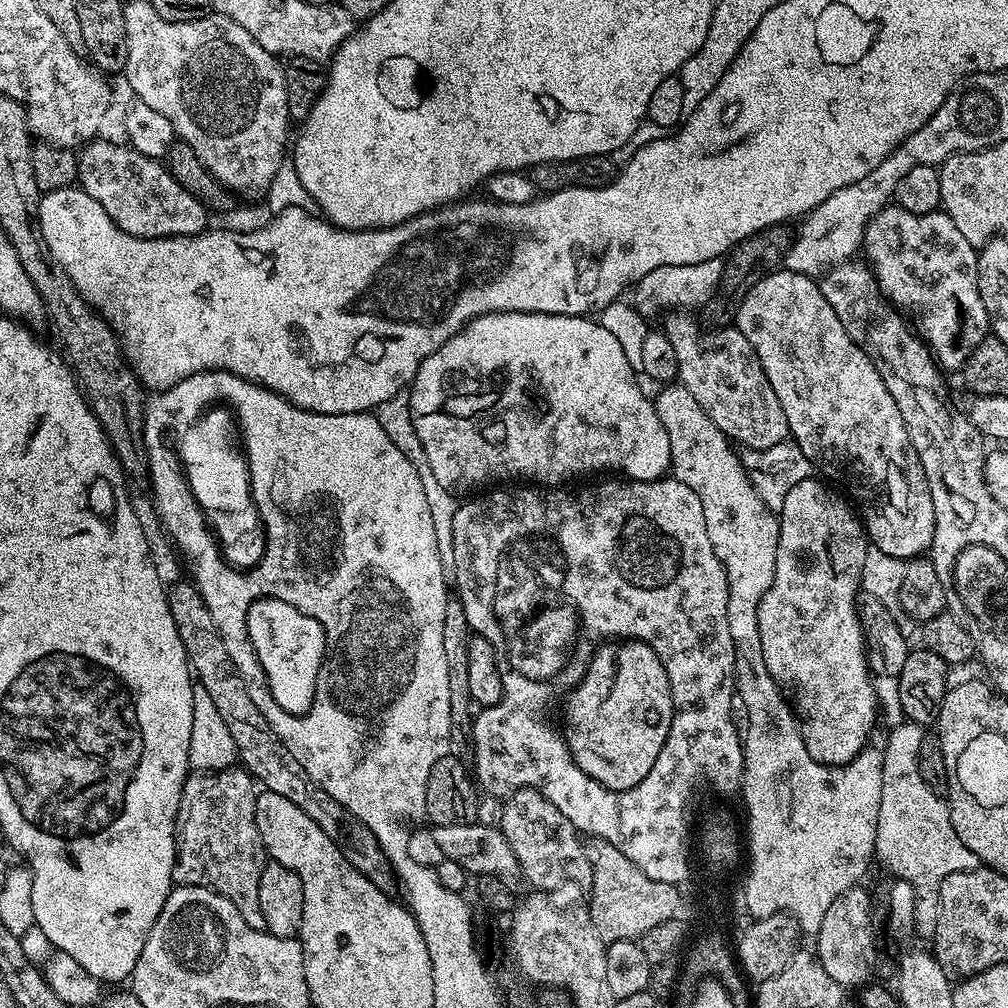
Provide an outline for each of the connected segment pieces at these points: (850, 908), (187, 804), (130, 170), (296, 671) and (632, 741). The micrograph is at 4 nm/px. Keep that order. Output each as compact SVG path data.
M864 886L846 890L834 898L834 903L826 909L826 915L822 918L822 926L814 933L814 940L814 955L822 970L830 974L834 982L843 988L855 990L871 981L868 979L876 964L876 936L872 933L872 896Z
M240 766L220 771L197 771L189 775L184 781L182 811L178 817L178 851L172 878L177 885L212 888L218 894L230 898L230 902L238 906L238 914L242 914L242 918L246 918L254 930L264 930L266 918L262 918L262 909L258 907L258 878L262 878L266 853L262 834L258 834L256 825L257 795L257 785Z
M97 138L83 145L79 153L79 187L84 189L106 214L126 234L134 234L138 238L162 238L163 236L193 236L209 227L209 209L205 208L194 194L186 191L179 182L170 175L167 167L160 160L152 160L136 152L127 143L115 144L112 140Z
M261 592L258 596L252 596L252 600L247 604L244 613L244 628L249 647L258 654L261 676L264 677L262 682L270 686L270 696L274 698L274 703L285 706L284 692L315 694L318 691L321 676L324 676L324 632L314 620L310 620L306 614L302 614L294 606L282 600L276 600L274 594L268 596Z
M642 640L601 643L588 661L586 674L567 693L565 700L568 701L564 704L562 735L568 741L575 764L612 792L625 792L638 786L650 774L654 762L658 762L658 754L662 754L674 712L670 678L655 650Z

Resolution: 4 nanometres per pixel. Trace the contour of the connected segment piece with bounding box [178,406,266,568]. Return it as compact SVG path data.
M213 406L201 412L193 424L183 429L178 459L188 475L194 498L202 506L208 527L216 537L220 552L235 568L245 567L244 556L258 558L266 546L260 512L248 484L248 461L238 443L235 416L224 406Z

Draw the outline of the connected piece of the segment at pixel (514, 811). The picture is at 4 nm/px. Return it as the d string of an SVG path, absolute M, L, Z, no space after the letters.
M517 788L503 804L498 821L500 833L510 842L510 850L514 850L523 879L528 879L535 891L555 893L556 880L569 880L572 884L581 884L584 890L591 889L592 863L585 841L558 806L532 788Z

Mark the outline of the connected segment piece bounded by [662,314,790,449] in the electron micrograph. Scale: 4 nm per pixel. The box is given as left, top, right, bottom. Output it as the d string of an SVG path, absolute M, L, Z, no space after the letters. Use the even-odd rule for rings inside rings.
M668 314L662 325L666 338L670 338L670 346L674 346L674 354L678 354L680 374L679 383L684 385L690 394L694 394L694 402L706 410L706 414L722 430L729 440L747 448L768 448L778 446L787 441L790 433L786 414L782 410L782 402L778 402L778 394L774 394L774 386L770 386L770 378L766 378L766 370L762 370L762 362L758 362L758 354L754 354L754 346L746 342L746 338L734 326L716 326L707 336L700 329L700 324L692 314Z

